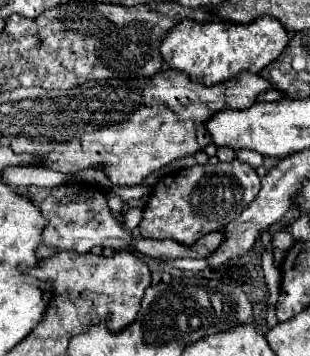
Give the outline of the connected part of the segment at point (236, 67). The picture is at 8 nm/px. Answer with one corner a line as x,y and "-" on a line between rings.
262,16
252,24
230,24
220,20
182,20
168,32
160,46
160,52
168,68
186,72
192,80
198,80
200,84
214,86
234,78
242,70
258,74
264,66
268,66
282,54
286,44
288,32
278,20
270,16

